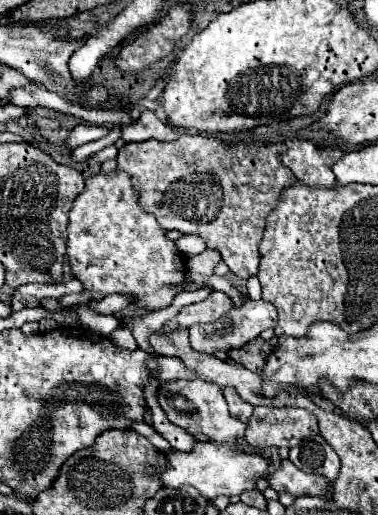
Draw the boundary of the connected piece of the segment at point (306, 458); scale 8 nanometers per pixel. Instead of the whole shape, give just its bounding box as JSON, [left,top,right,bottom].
[290,436,340,482]

